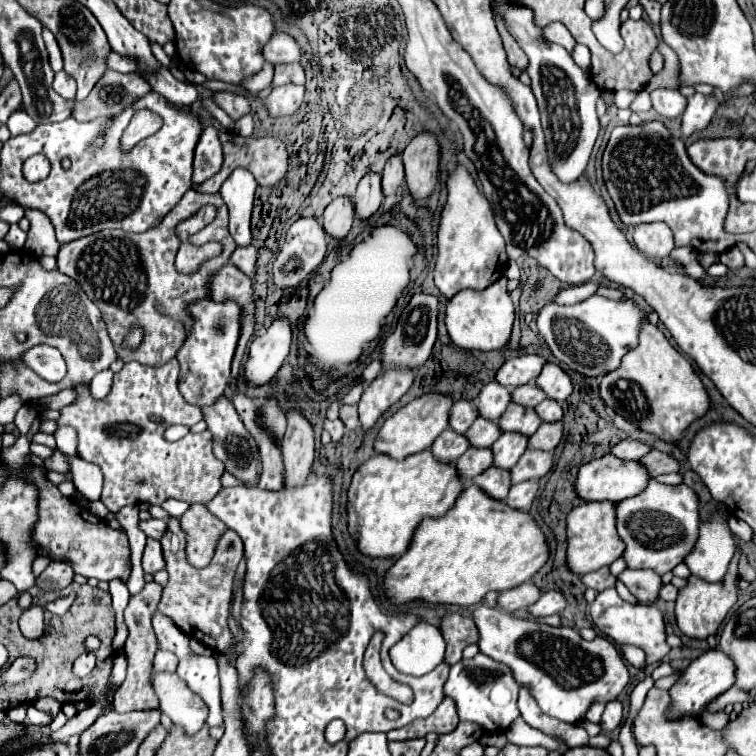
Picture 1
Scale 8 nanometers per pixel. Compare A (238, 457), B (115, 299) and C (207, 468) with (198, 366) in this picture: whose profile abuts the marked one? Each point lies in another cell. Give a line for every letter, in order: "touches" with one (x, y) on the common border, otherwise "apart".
A: touches (213, 401)
B: touches (192, 324)
C: touches (178, 386)

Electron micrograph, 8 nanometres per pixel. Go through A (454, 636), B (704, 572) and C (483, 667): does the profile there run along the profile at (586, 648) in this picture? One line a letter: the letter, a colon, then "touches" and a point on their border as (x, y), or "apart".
A: touches (476, 628)
B: apart
C: touches (500, 663)

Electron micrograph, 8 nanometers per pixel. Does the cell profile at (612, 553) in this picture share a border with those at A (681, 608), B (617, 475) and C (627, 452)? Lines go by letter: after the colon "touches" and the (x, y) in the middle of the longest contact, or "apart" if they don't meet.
A: apart
B: touches (600, 500)
C: apart

